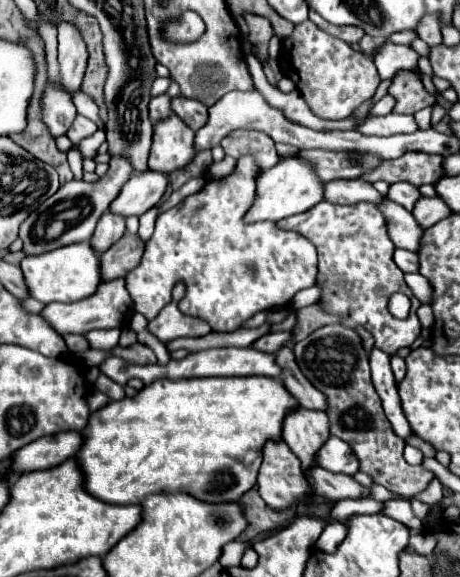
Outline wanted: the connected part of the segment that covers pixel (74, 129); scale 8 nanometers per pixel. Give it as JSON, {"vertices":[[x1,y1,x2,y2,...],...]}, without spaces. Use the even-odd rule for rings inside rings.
{"vertices":[[78,115,76,117,76,121,72,123,72,127,68,129,68,137,70,137,70,141,74,143,74,145,78,145,82,139,86,139,86,137,90,137,92,133,96,133,96,125,90,121,90,119,86,119,86,117,82,117,82,115]]}

